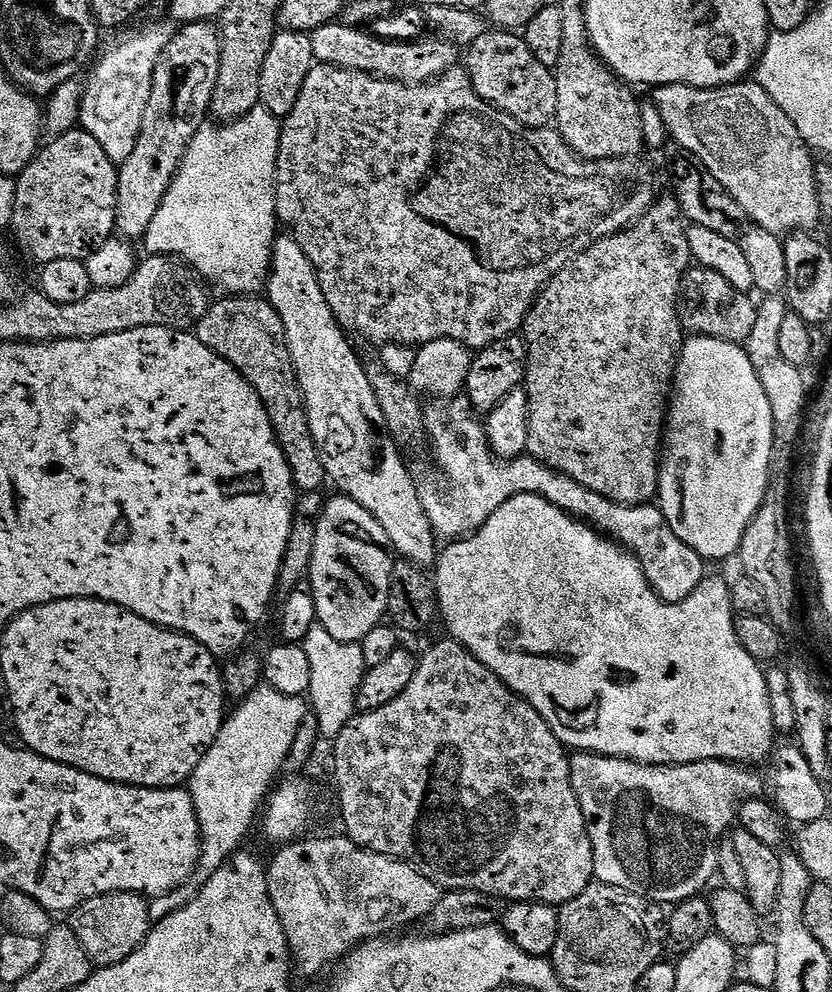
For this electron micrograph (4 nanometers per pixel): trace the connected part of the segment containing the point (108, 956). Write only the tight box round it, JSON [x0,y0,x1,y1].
[72,892,152,967]

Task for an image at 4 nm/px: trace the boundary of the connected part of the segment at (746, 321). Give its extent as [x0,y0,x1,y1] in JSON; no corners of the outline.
[678,266,757,345]

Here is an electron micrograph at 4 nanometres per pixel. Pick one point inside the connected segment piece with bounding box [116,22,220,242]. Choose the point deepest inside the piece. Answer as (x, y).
(185, 74)

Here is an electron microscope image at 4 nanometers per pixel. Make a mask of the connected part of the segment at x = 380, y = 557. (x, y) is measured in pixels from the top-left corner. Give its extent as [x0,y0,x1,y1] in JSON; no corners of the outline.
[306,494,393,642]

